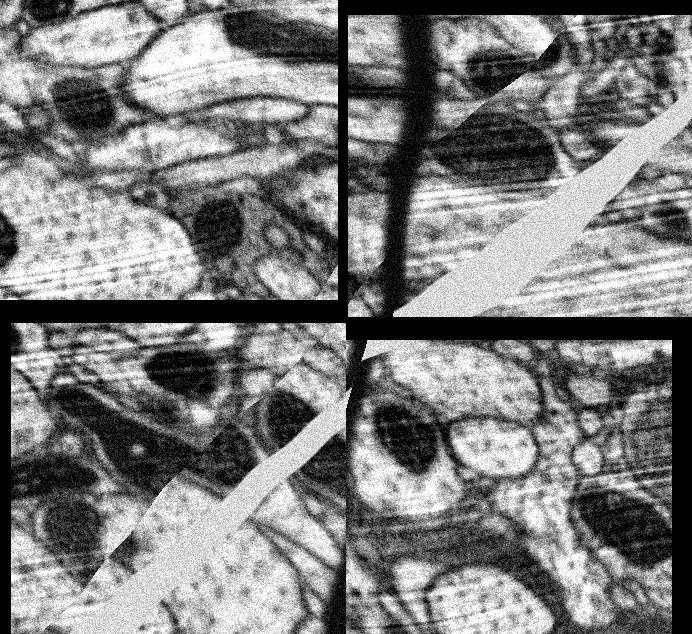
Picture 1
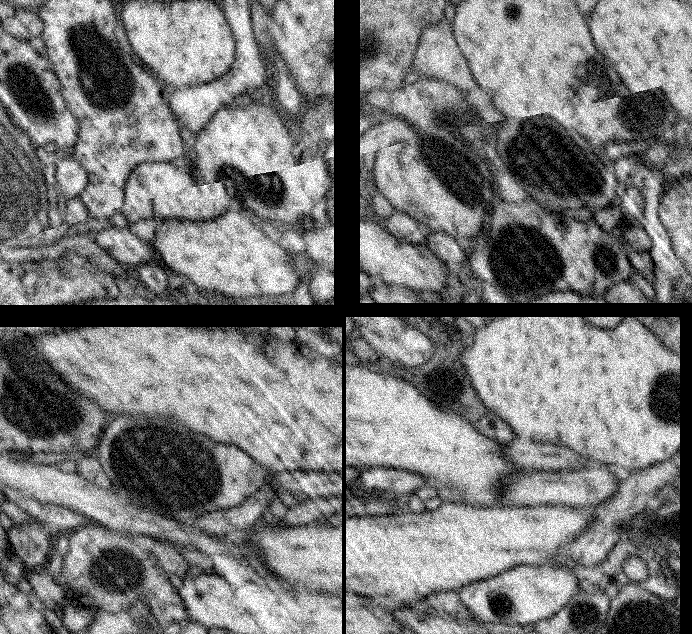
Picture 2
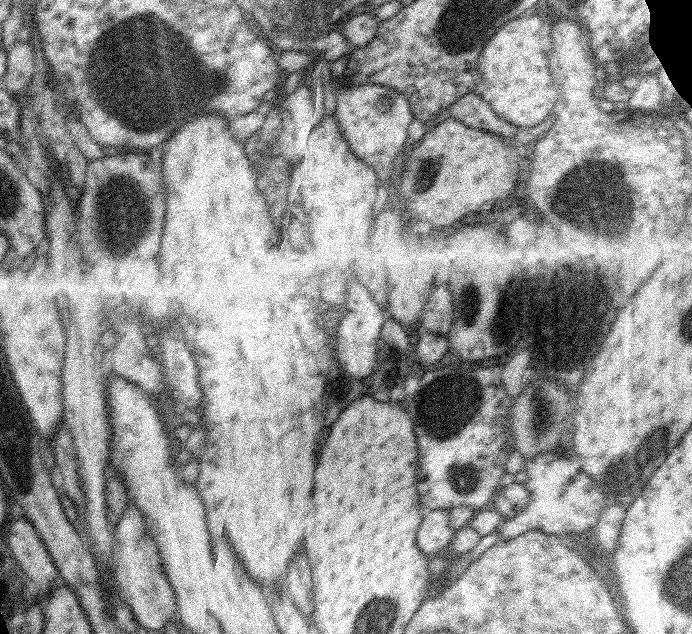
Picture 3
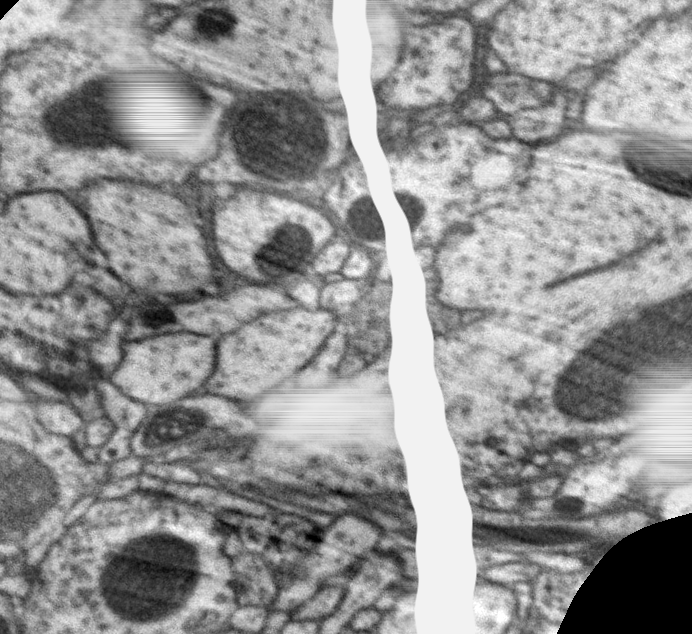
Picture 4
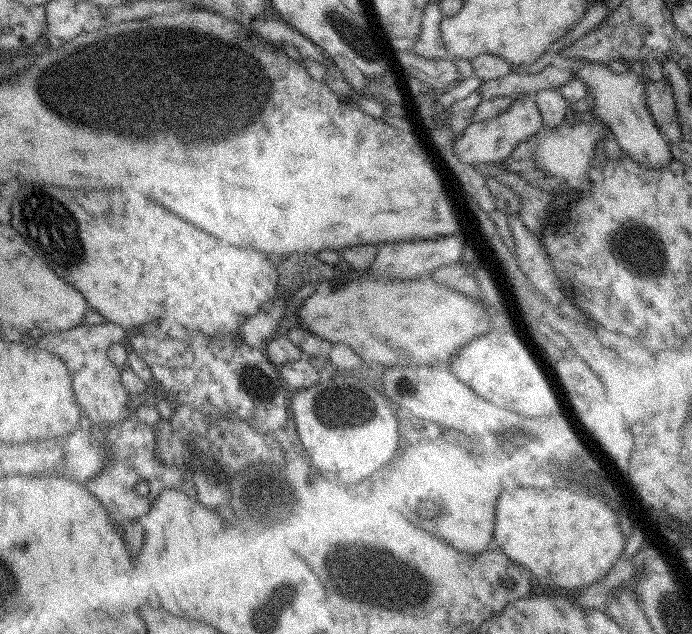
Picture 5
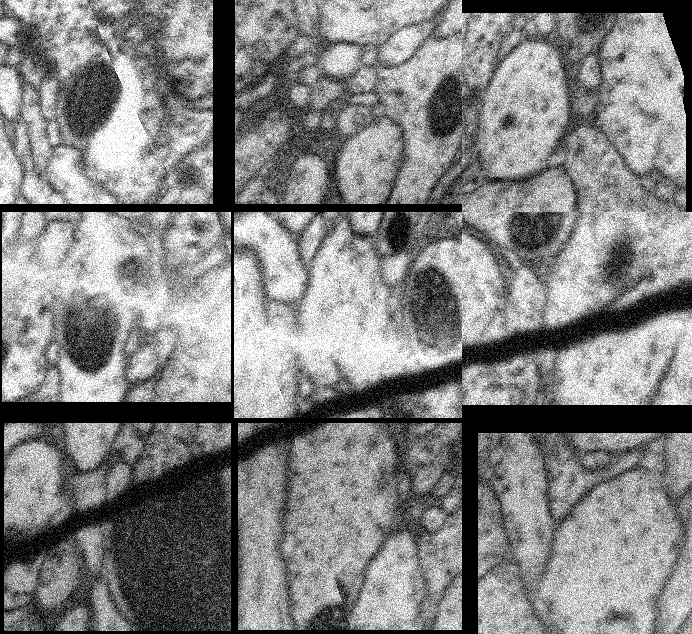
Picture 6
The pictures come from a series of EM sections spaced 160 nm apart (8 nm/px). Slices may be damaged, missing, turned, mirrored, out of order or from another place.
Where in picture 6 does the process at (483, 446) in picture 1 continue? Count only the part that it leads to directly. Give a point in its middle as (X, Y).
(367, 166)

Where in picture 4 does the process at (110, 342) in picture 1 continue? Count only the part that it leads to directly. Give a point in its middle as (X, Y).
(545, 123)

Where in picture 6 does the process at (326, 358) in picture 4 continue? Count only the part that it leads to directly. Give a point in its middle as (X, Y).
(286, 275)

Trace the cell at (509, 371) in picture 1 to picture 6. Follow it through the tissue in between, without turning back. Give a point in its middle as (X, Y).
(344, 308)

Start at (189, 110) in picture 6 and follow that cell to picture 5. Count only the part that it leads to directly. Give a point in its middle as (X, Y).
(534, 261)

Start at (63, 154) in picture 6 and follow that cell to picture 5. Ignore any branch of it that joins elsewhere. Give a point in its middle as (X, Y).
(494, 141)

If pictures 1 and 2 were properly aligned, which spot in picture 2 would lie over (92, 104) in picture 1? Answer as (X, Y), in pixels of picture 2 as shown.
(560, 521)

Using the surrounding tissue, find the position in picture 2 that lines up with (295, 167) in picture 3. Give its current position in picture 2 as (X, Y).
(180, 275)

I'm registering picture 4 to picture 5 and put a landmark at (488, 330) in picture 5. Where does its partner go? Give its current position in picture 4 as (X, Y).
(220, 384)

